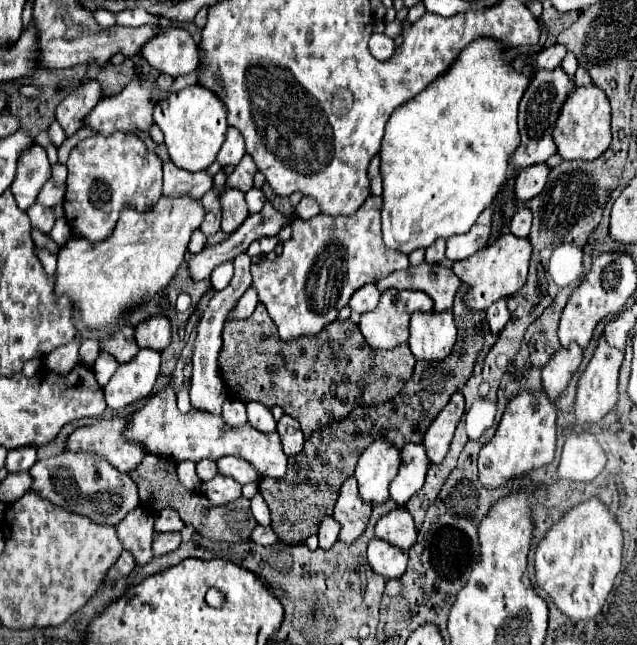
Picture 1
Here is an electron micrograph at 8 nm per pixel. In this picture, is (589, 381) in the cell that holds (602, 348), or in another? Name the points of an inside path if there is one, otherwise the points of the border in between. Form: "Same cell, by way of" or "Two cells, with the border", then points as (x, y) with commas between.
Same cell, by way of (588, 380)

